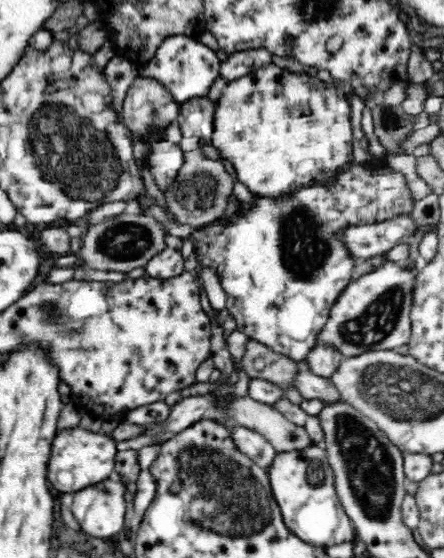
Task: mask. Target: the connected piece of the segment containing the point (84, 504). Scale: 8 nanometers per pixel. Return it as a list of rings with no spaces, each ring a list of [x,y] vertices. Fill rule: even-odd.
[[[112,478],[69,495],[71,512],[82,533],[103,539],[124,529],[123,489]]]

